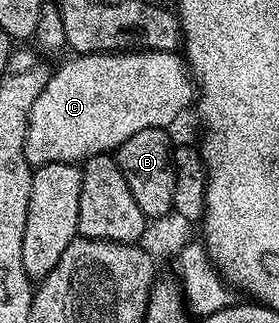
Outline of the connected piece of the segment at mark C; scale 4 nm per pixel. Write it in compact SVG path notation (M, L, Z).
M134 49L118 53L81 53L69 56L69 58L69 61L57 73L55 70L49 76L42 95L38 95L38 99L34 99L34 107L30 111L24 154L29 165L33 167L58 163L59 161L83 163L89 157L96 157L99 153L111 154L113 151L119 149L122 143L126 143L126 139L130 139L130 135L138 135L138 131L146 131L147 129L167 130L169 128L168 125L174 124L179 119L180 113L193 108L194 98L197 96L198 90L193 82L191 73L188 72L187 64L175 52L167 53L166 51L158 51L157 49Z

